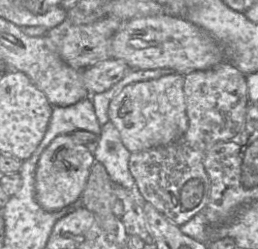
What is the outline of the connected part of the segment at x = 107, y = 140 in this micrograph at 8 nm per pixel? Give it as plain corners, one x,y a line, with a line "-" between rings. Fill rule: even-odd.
112,122
101,127
99,143
93,151
96,162
106,168
111,180
128,189
137,204
143,205
146,200
129,170
131,152
123,145
119,131

